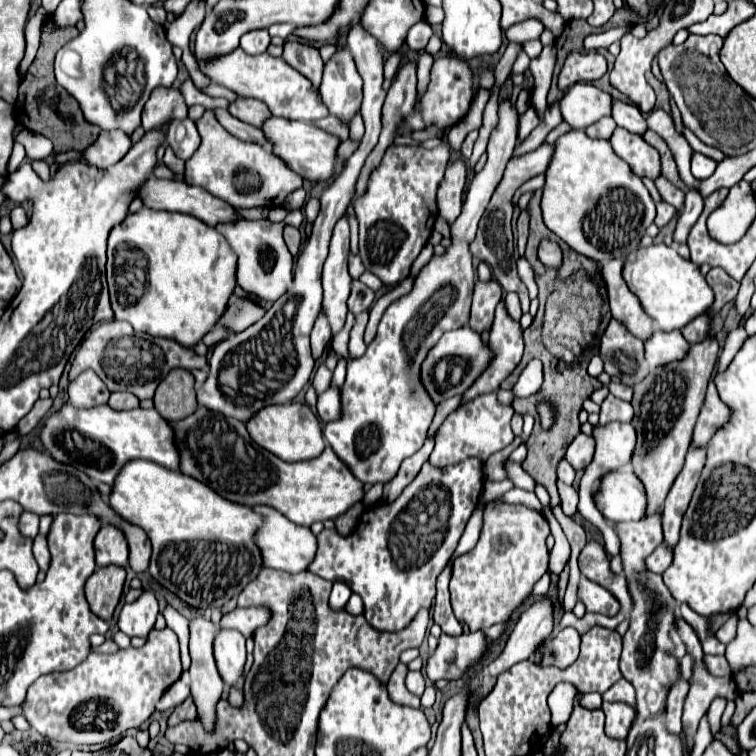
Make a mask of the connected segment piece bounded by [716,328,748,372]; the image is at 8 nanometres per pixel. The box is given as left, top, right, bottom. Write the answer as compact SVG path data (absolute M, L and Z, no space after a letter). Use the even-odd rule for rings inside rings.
M736 328L736 330L732 330L732 332L728 334L726 344L724 344L724 348L722 348L722 354L720 354L720 358L718 358L718 368L716 368L718 372L724 370L726 364L730 364L732 356L742 348L742 344L744 344L746 338L748 338L748 336L746 336L746 330L744 330L744 328Z

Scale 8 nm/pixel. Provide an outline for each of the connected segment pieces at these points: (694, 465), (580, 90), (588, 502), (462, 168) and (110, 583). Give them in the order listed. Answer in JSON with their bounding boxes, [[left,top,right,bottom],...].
[[662,446,706,546],[558,84,612,128],[578,422,636,556],[438,130,478,222],[86,566,126,620]]

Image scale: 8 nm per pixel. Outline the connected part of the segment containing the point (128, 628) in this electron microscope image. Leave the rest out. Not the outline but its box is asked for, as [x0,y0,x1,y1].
[118,590,158,638]

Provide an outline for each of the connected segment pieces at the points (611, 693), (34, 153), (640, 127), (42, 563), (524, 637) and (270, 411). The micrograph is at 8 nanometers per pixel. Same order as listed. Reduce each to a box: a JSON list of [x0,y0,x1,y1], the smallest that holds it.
[[602,678,636,706],[15,130,52,160],[612,100,648,136],[34,536,50,570],[488,596,554,676],[246,402,324,462]]

